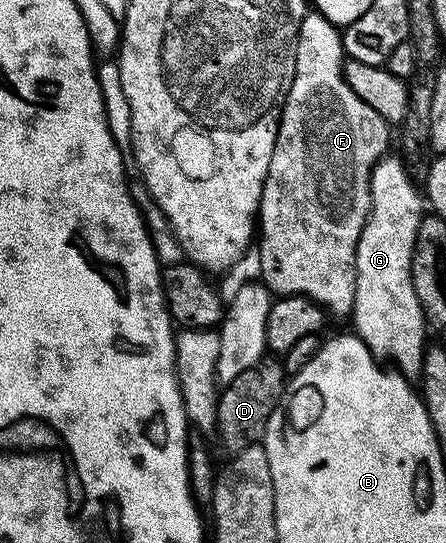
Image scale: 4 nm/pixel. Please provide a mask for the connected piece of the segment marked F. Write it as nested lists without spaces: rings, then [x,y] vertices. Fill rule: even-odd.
[[[309,19],[302,20],[300,22],[300,30],[298,31],[298,43],[295,44],[294,49],[296,50],[296,66],[294,67],[294,77],[292,78],[292,86],[288,90],[285,100],[280,105],[280,115],[278,117],[278,133],[276,134],[276,146],[272,150],[272,162],[268,166],[268,174],[266,175],[266,181],[264,182],[264,190],[262,191],[262,201],[258,207],[258,224],[260,225],[260,235],[256,240],[256,250],[260,254],[260,270],[262,271],[260,280],[261,283],[265,284],[270,289],[271,293],[277,294],[279,297],[284,296],[307,296],[314,304],[319,304],[322,307],[323,312],[329,314],[331,317],[334,316],[346,316],[349,317],[354,311],[354,299],[356,298],[356,246],[360,242],[360,234],[364,230],[366,225],[366,219],[370,213],[370,175],[374,169],[374,165],[382,159],[383,156],[387,155],[389,146],[392,144],[392,128],[391,125],[386,123],[384,118],[380,118],[380,114],[376,114],[376,110],[372,110],[372,106],[368,106],[368,102],[364,102],[356,94],[352,94],[352,90],[348,86],[348,82],[342,77],[341,67],[336,66],[334,68],[334,48],[336,52],[336,44],[330,40],[326,40],[326,36],[322,32],[314,32],[310,36],[310,23]]]

